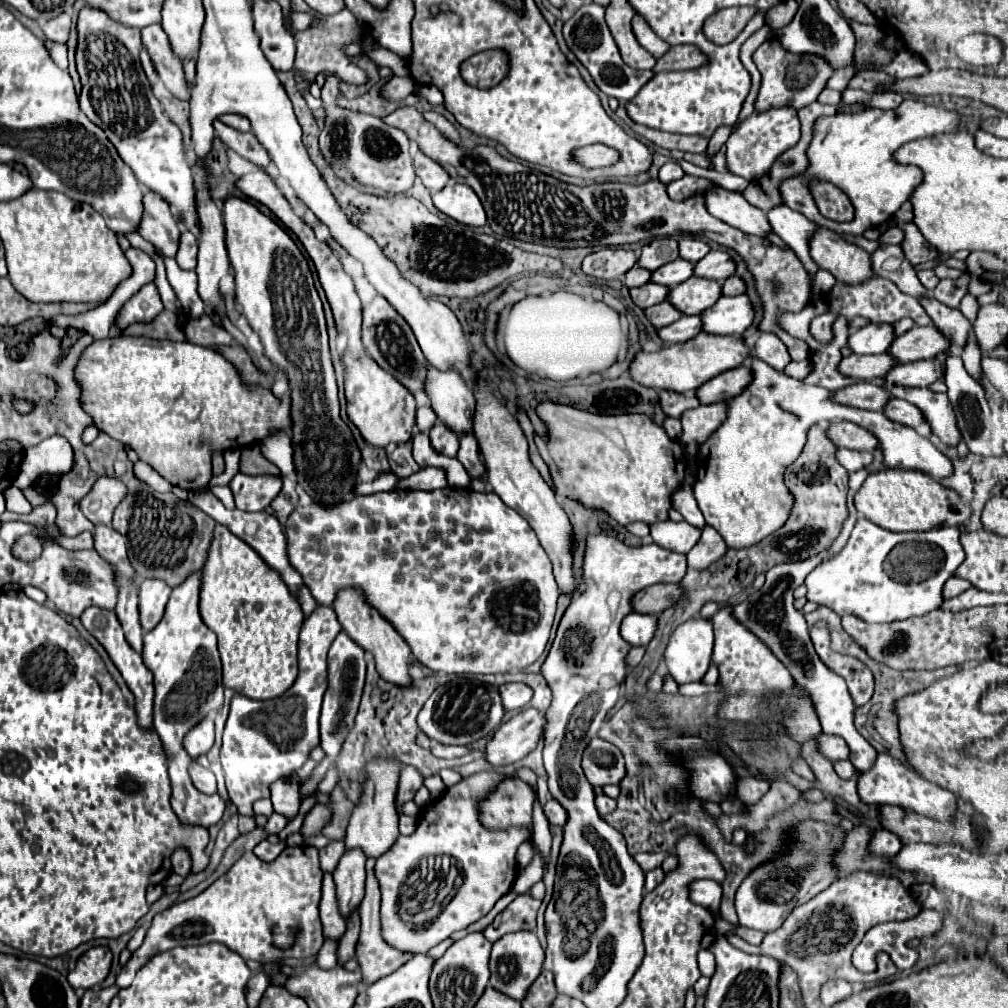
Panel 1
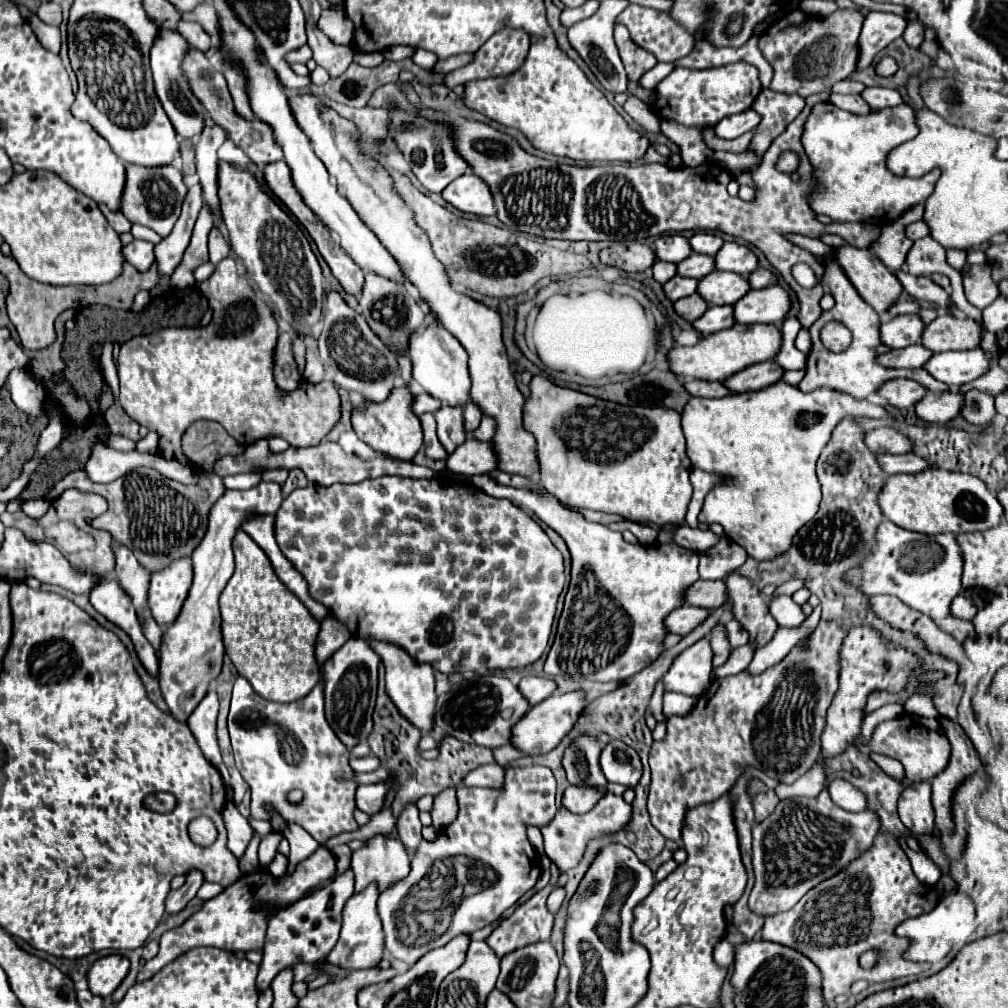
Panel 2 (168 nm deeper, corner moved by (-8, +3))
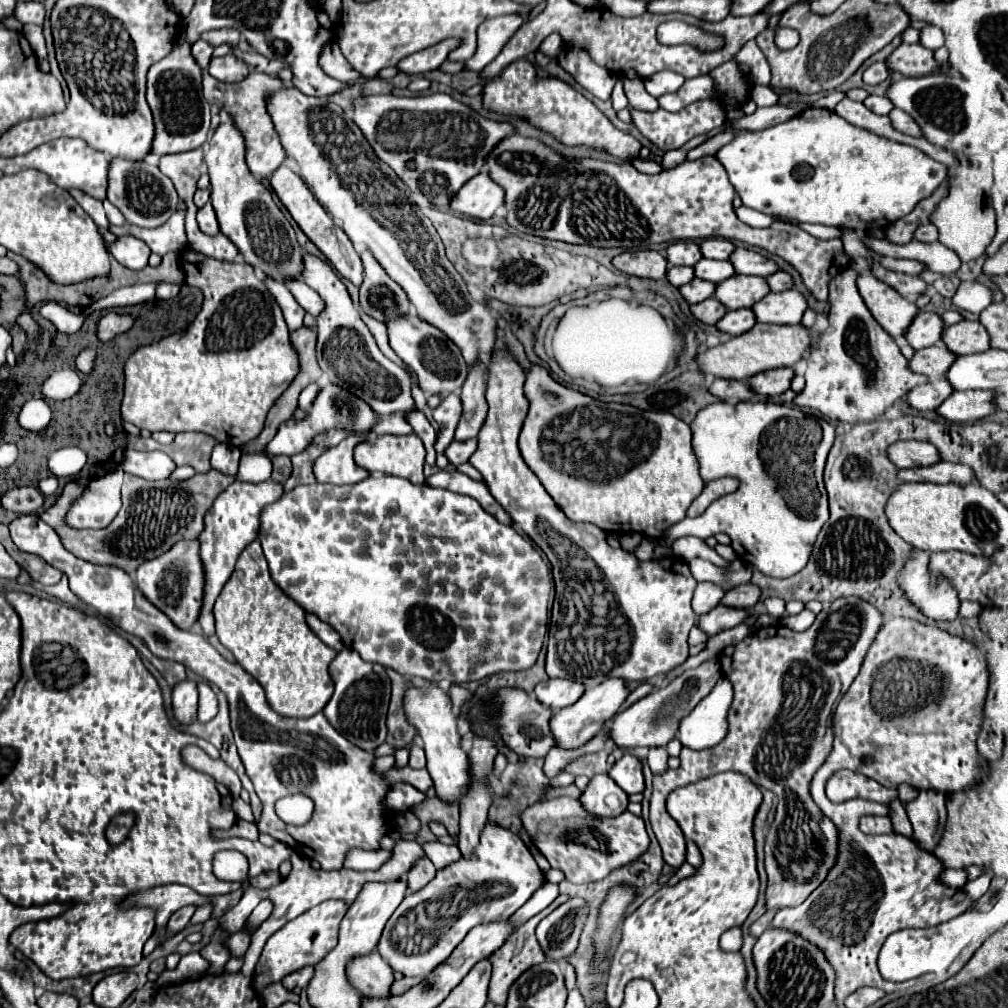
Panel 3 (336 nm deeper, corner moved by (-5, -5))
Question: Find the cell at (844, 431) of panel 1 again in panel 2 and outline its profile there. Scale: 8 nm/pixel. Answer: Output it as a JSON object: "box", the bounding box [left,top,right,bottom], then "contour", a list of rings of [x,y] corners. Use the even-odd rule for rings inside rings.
{"box":[866,427,914,453],"contour":[[[882,427],[866,433],[866,445],[874,453],[910,453],[914,449],[910,437],[904,433],[892,429],[892,427]]]}

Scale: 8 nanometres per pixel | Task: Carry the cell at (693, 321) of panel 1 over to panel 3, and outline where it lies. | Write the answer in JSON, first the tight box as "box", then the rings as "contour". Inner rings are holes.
{"box":[717,309,755,335],"contour":[[[737,309],[737,311],[727,311],[723,315],[723,319],[717,321],[717,329],[721,333],[729,333],[729,335],[741,335],[745,331],[749,331],[755,325],[755,315],[751,309]]]}

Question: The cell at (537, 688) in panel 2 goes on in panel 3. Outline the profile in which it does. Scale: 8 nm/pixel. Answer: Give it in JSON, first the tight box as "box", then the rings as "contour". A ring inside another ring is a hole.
{"box":[535,679,585,709],"contour":[[[549,679],[535,687],[535,697],[541,701],[541,705],[547,705],[547,709],[563,709],[573,705],[583,691],[585,687],[581,683],[569,679]]]}

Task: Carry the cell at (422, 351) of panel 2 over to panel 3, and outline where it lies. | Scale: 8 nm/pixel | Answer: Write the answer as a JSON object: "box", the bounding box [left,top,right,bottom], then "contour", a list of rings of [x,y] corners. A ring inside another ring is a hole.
{"box":[387,315,467,397],"contour":[[[417,315],[397,317],[387,323],[387,329],[389,329],[389,345],[415,371],[421,391],[441,397],[449,393],[459,393],[467,377],[467,365],[463,361],[461,351],[449,337],[445,337],[437,327],[425,323]]]}

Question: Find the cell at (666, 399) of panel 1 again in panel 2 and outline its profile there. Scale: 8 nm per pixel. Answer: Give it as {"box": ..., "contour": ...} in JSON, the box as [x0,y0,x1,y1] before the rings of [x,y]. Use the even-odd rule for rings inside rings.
{"box":[684,379,730,397],"contour":[[[688,379],[684,381],[686,389],[694,397],[726,397],[730,391],[724,387],[722,381],[702,381],[702,379]]]}

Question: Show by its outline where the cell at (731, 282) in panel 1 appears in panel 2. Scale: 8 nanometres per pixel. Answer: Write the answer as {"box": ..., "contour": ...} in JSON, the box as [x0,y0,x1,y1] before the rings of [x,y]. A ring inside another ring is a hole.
{"box":[750,269,778,289],"contour":[[[756,269],[752,275],[750,275],[750,283],[754,289],[762,289],[762,287],[768,287],[770,283],[778,283],[778,277],[770,271],[770,269]]]}

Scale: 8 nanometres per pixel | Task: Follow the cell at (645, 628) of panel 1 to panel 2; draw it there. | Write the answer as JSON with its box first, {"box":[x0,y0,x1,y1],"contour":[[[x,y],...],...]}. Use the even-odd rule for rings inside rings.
{"box":[666,605,710,635],"contour":[[[684,605],[682,609],[676,609],[674,613],[670,613],[670,617],[666,617],[666,627],[670,629],[670,633],[688,635],[692,629],[702,625],[702,621],[706,621],[708,615],[710,615],[708,609]]]}

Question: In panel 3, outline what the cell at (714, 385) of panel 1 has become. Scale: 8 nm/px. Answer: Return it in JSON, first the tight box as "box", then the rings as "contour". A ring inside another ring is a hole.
{"box":[749,367,795,397],"contour":[[[789,367],[763,371],[763,373],[749,379],[749,387],[759,397],[775,397],[775,395],[781,395],[783,391],[789,389],[793,375],[795,375],[795,371]]]}

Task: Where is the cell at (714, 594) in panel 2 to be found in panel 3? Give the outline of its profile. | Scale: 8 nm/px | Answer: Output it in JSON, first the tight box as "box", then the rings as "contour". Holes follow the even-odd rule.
{"box":[721,583,761,609],"contour":[[[751,583],[737,585],[737,587],[729,589],[729,591],[725,591],[721,605],[735,607],[735,609],[753,609],[755,603],[759,601],[759,595],[761,595],[759,587],[755,587]]]}

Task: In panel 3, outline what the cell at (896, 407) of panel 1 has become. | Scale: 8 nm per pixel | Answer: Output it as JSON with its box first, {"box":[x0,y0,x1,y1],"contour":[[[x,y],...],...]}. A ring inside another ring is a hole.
{"box":[937,391,993,423],"contour":[[[953,391],[939,407],[937,415],[951,423],[967,423],[977,421],[993,413],[993,391]]]}

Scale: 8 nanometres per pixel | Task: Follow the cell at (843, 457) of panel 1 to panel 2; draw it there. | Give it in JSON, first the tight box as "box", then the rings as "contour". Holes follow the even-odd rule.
{"box":[876,453,932,475],"contour":[[[906,453],[906,455],[876,455],[878,457],[878,463],[882,465],[882,471],[888,473],[888,475],[894,475],[894,473],[920,473],[920,471],[926,471],[930,469],[932,465],[922,459],[920,455],[914,455],[914,453]]]}

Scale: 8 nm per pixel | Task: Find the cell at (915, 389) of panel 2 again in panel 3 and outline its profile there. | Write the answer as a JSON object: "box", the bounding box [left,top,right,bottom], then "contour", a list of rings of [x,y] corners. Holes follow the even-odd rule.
{"box":[905,379,953,411],"contour":[[[935,379],[925,385],[913,387],[905,395],[905,403],[917,411],[933,411],[941,401],[945,401],[953,393],[951,385],[945,379]]]}

